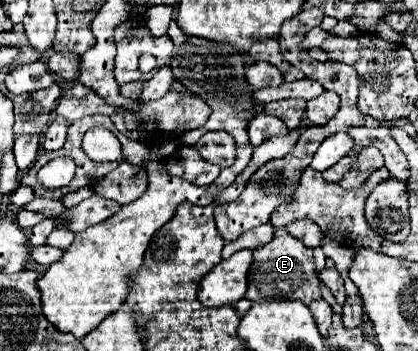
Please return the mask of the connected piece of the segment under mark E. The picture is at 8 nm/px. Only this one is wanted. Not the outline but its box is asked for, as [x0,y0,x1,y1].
[245,229,321,305]

